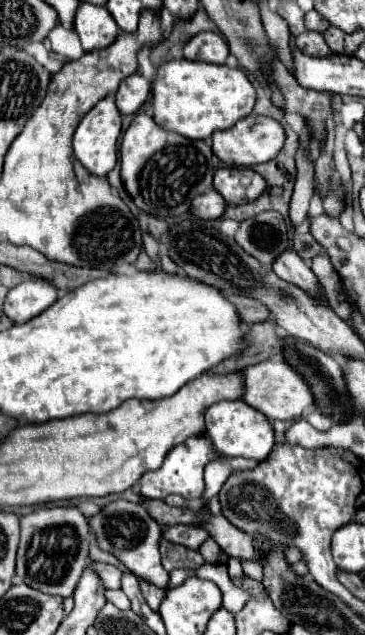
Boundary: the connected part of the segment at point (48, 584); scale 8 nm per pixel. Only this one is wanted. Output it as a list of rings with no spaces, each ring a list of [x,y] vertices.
[[[78,507],[38,509],[20,519],[20,547],[16,573],[26,585],[48,595],[72,597],[82,571],[88,565],[88,551],[92,543],[90,519]]]

